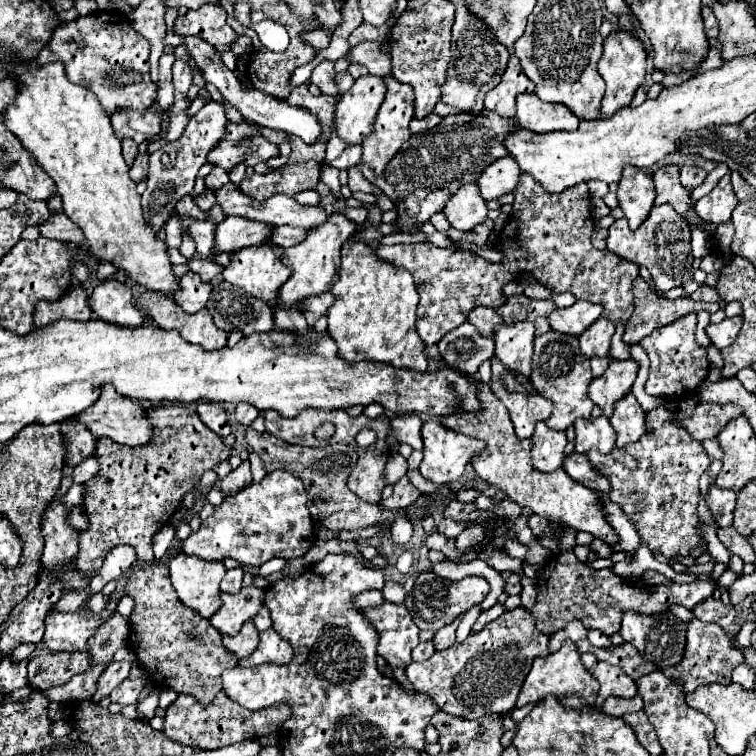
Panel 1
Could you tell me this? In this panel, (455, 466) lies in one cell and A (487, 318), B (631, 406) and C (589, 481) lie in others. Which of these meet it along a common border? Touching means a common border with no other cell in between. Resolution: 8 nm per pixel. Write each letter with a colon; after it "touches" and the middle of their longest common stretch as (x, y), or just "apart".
A: apart
B: apart
C: apart

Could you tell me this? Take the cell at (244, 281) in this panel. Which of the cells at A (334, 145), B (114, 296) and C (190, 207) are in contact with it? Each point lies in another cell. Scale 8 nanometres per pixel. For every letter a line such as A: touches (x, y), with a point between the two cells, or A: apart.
A: apart
B: apart
C: apart

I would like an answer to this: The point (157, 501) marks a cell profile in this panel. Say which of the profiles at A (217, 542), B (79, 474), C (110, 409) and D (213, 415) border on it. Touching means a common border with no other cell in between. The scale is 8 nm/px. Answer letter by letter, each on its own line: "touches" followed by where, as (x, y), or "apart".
A: apart
B: touches (96, 472)
C: touches (138, 444)
D: touches (205, 424)

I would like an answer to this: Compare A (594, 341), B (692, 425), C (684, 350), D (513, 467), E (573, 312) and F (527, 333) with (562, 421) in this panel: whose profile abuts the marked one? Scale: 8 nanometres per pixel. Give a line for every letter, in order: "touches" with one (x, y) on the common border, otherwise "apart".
A: touches (580, 350)
B: apart
C: apart
D: apart
E: touches (565, 333)
F: touches (531, 357)

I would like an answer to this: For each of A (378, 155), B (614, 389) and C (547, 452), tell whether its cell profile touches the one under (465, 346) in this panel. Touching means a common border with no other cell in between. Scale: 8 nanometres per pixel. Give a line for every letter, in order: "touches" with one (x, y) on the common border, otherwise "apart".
A: apart
B: apart
C: apart

